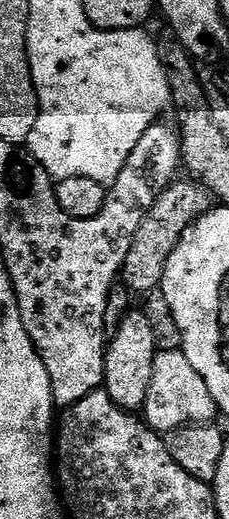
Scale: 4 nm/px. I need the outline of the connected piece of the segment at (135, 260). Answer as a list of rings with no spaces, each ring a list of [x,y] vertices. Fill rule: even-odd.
[[[176,180],[160,192],[153,208],[149,208],[145,220],[141,220],[141,228],[137,228],[133,244],[129,244],[129,256],[125,256],[121,282],[136,295],[146,296],[149,291],[162,287],[165,264],[169,256],[173,256],[173,248],[177,248],[185,228],[192,226],[202,214],[208,214],[213,208],[211,193],[197,181],[186,181]]]

